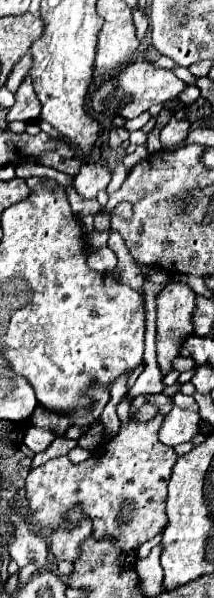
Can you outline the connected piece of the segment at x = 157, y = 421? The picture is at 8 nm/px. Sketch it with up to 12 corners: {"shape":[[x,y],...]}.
{"shape":[[159,417],[131,419],[83,463],[29,471],[27,513],[45,531],[79,507],[121,553],[163,531],[179,457]]}

